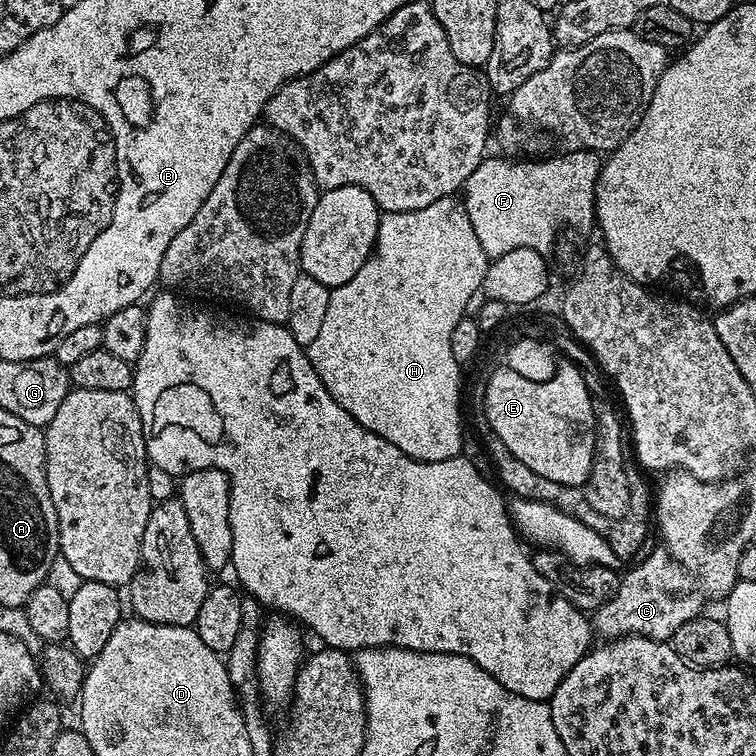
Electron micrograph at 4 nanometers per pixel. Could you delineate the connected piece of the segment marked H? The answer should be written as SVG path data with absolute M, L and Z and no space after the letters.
M443 196L438 202L430 202L430 206L422 206L422 210L417 212L386 212L381 215L378 226L378 238L376 247L372 250L372 256L342 286L331 289L330 307L326 309L326 319L322 321L322 327L318 329L318 338L314 342L306 345L306 351L318 378L330 390L334 402L350 414L366 430L386 438L386 442L394 442L402 454L406 454L415 460L425 460L426 462L442 462L455 456L461 455L464 448L464 428L460 425L460 372L462 366L454 358L454 353L450 350L450 338L454 338L454 326L465 319L468 303L472 300L475 292L479 293L484 287L484 275L490 263L489 256L483 252L482 245L478 242L478 237L474 234L474 229L470 224L470 216L464 209L463 203L459 199Z

